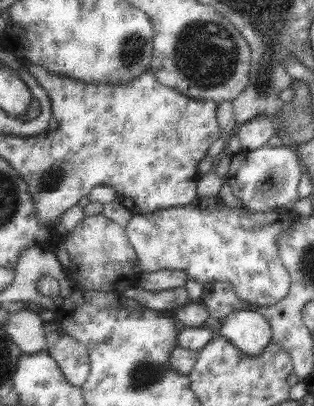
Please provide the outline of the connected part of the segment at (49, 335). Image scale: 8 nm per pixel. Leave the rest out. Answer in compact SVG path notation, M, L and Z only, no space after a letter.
M56 330L45 332L45 351L61 370L69 385L80 387L89 373L87 350L83 344L68 335L58 334Z

